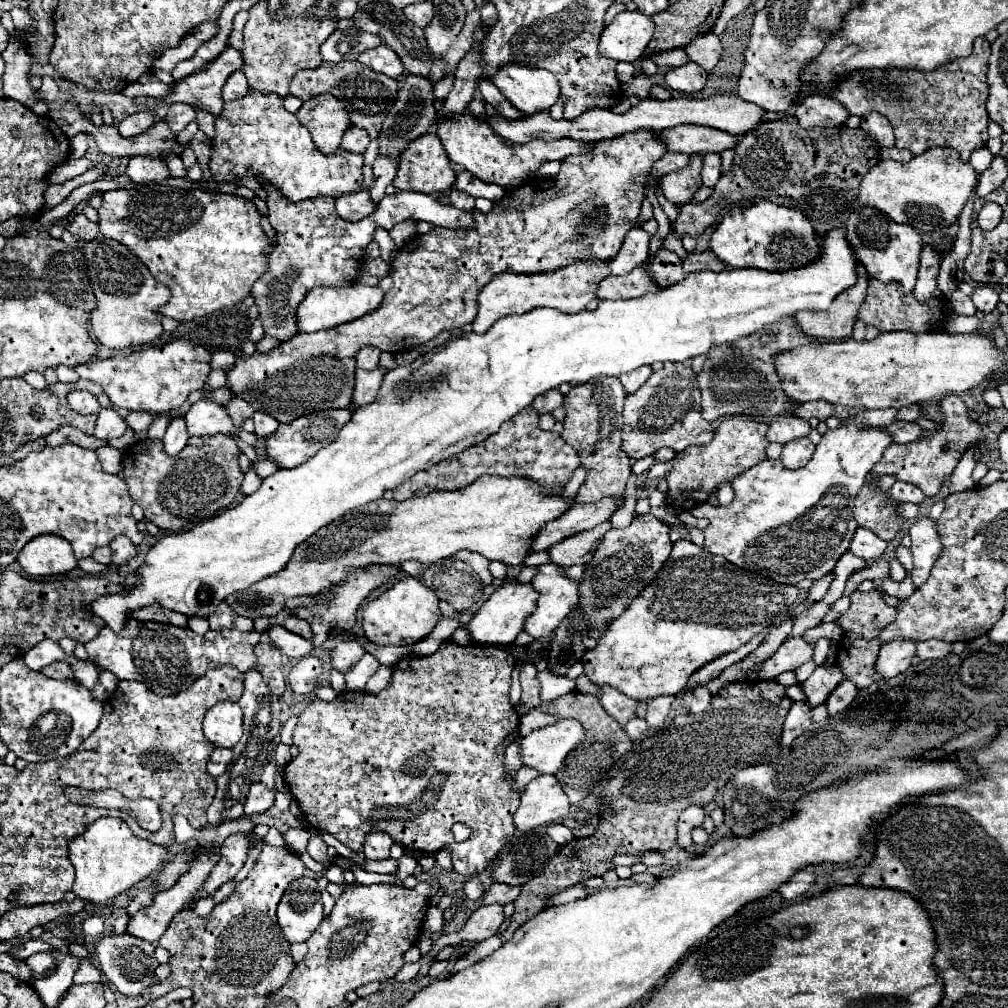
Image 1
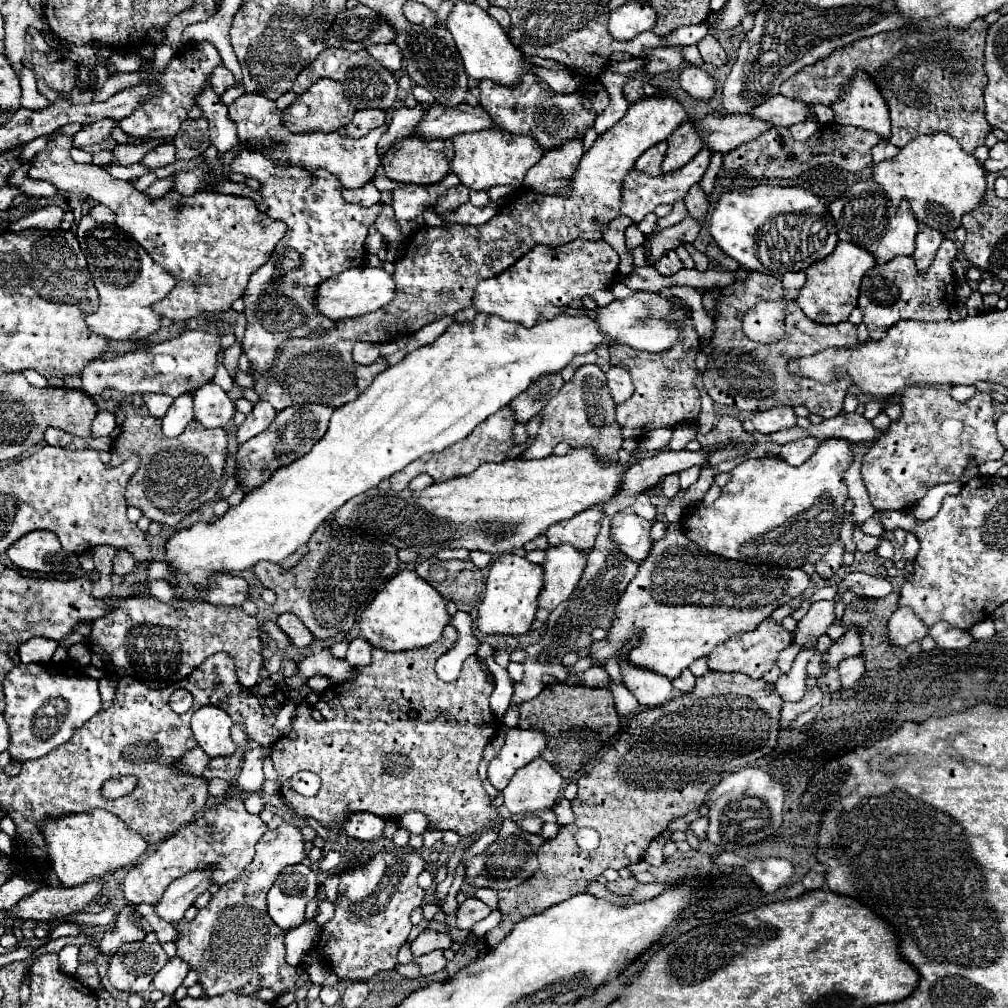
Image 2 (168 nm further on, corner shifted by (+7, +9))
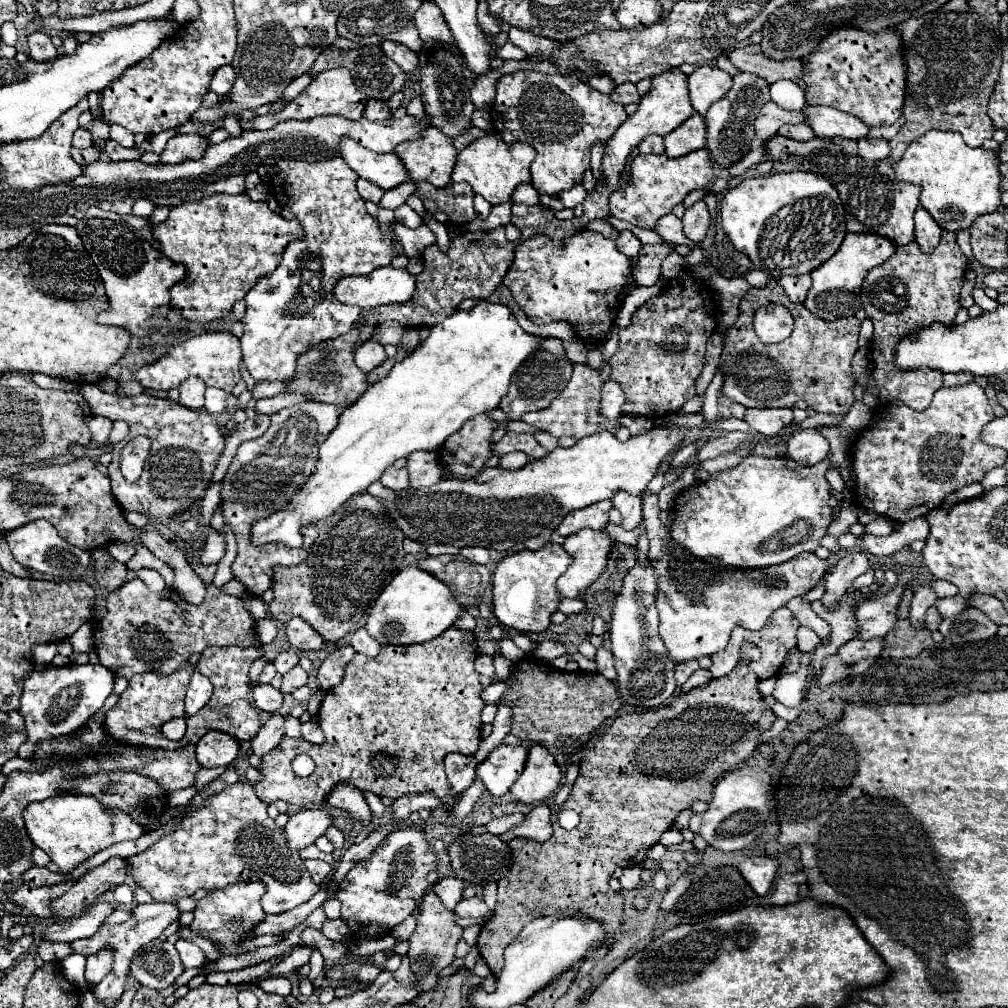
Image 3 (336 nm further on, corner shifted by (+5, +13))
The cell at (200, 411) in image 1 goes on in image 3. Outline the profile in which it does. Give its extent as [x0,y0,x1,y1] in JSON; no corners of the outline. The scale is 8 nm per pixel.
[205,388,227,414]

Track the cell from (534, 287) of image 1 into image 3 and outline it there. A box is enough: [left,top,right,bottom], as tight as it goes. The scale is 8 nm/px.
[503,230,633,344]

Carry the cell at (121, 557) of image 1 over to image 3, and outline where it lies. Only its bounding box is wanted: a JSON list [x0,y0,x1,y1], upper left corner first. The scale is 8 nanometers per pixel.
[93,548,127,590]

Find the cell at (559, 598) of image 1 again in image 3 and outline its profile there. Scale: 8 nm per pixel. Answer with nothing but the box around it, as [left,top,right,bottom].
[557,530,615,598]

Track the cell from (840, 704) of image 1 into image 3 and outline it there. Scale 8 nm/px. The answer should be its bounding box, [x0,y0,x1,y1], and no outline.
[839,638,883,664]

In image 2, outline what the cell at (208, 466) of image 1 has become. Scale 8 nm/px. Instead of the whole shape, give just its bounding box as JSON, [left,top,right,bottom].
[95,398,229,526]

